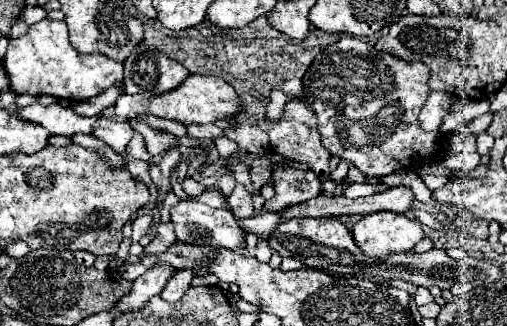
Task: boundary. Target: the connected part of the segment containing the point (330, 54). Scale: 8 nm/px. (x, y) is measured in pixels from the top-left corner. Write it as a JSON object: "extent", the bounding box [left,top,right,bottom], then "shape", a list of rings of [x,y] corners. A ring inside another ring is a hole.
{"extent":[302,36,490,178],"shape":[[[342,36],[338,42],[326,46],[302,78],[304,102],[318,116],[322,146],[332,156],[352,162],[360,172],[374,178],[382,178],[400,168],[414,170],[420,168],[422,162],[438,160],[448,136],[490,110],[488,100],[468,100],[462,110],[444,116],[438,132],[426,132],[418,124],[418,114],[430,92],[426,82],[426,64],[404,62],[352,36]],[[360,120],[376,120],[374,124],[378,126],[346,126]]]}

